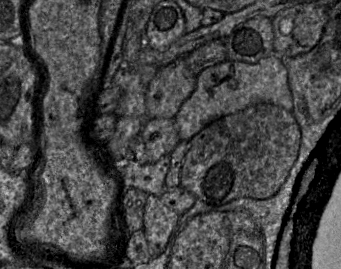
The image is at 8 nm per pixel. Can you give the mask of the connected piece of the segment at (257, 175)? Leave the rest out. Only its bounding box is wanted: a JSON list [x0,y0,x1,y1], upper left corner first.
[180,102,300,205]

